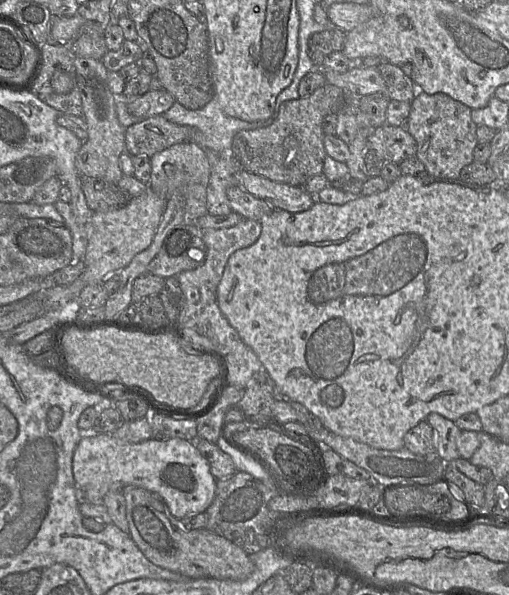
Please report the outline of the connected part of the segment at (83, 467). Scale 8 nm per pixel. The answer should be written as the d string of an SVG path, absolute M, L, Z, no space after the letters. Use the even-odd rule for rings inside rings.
M93 431L84 433L77 444L72 457L72 471L78 503L104 504L103 499L108 492L121 492L125 486L133 485L159 494L177 519L206 512L214 500L218 481L208 460L191 441L152 438L129 443L111 434Z

